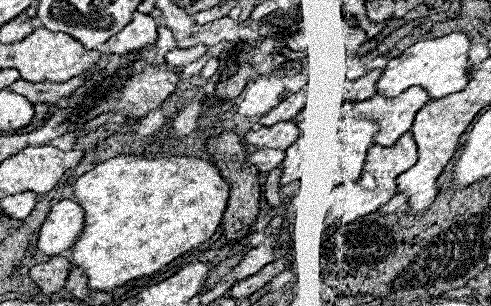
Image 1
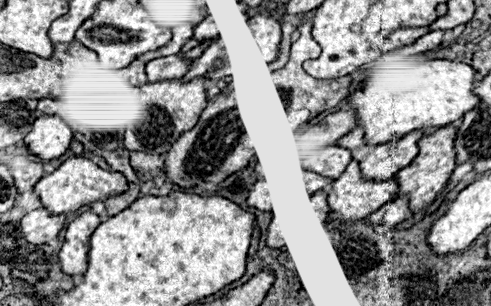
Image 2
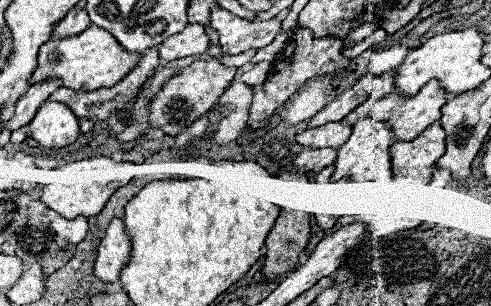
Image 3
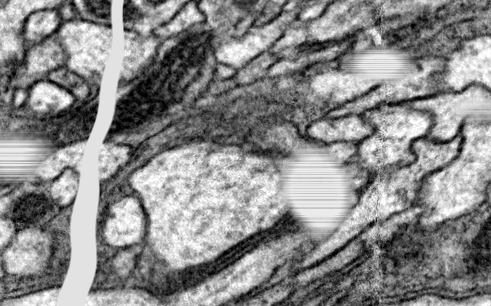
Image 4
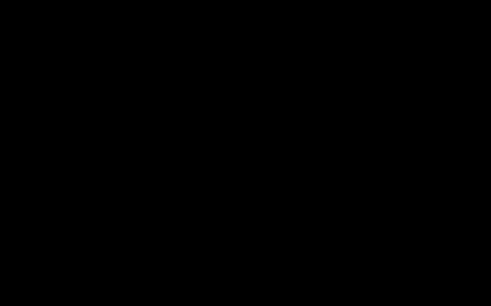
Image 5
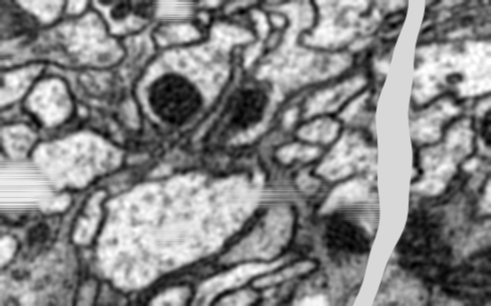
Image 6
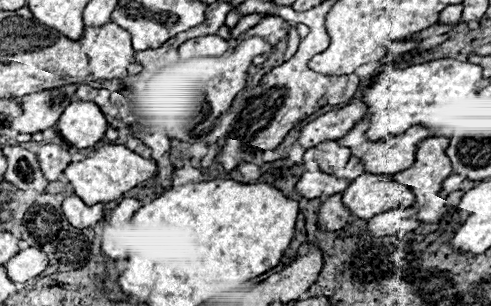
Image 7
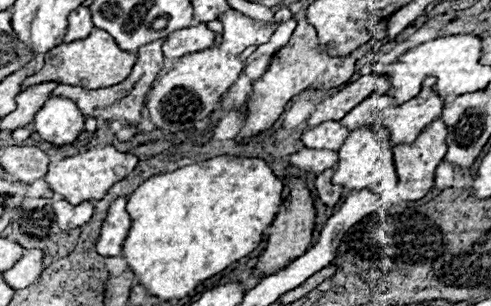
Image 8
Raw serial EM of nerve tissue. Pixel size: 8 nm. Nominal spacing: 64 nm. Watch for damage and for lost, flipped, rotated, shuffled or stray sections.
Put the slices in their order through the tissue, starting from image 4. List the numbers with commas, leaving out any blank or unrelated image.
4, 1, 3, 8, 6, 7, 2

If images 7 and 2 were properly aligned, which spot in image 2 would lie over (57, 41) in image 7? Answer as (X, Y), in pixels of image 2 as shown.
(27, 63)

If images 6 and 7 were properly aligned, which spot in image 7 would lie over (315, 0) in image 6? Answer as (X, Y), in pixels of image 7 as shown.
(330, 24)

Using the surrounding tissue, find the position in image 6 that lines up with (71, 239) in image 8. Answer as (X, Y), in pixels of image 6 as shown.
(52, 225)

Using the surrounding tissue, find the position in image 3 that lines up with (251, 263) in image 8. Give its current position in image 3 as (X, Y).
(243, 292)

